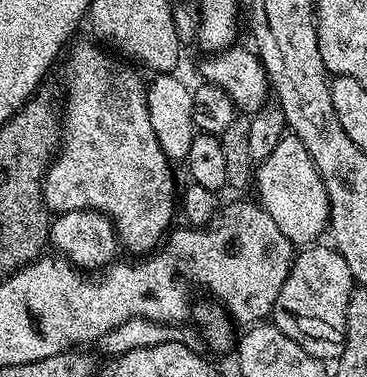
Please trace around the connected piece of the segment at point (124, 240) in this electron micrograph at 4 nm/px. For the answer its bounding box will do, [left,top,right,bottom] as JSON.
[43,42,177,257]

